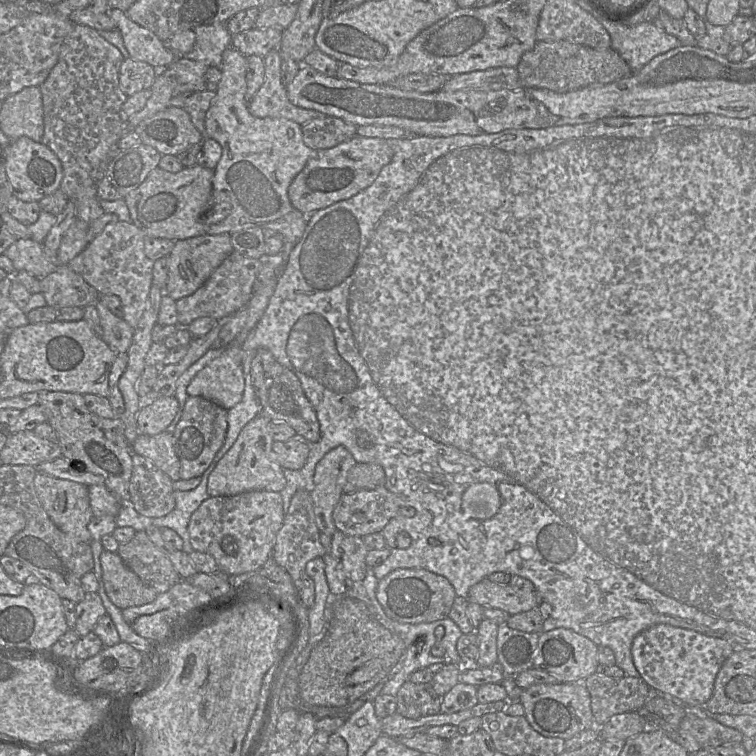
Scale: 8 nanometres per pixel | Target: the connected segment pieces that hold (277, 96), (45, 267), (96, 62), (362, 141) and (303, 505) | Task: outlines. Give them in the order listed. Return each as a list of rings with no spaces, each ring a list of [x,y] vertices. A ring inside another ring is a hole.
[[[279,49],[272,50],[265,57],[265,80],[254,98],[249,102],[250,113],[257,118],[284,118],[305,125],[327,115],[316,110],[293,105],[287,96],[281,77],[282,56]]]
[[[18,239],[8,247],[5,254],[13,263],[16,271],[26,271],[41,279],[57,267],[56,257],[45,254],[43,243],[30,239]]]
[[[75,24],[65,39],[56,65],[39,86],[42,94],[44,134],[41,143],[54,152],[63,168],[60,189],[75,205],[76,218],[92,223],[104,214],[97,197],[97,187],[109,163],[116,155],[119,140],[126,134],[120,109],[128,96],[120,89],[119,71],[124,58],[117,47],[106,41],[94,28]]]
[[[355,136],[332,148],[319,150],[292,181],[288,189],[289,199],[294,208],[305,215],[311,215],[370,186],[382,168],[390,163],[393,155],[393,149],[387,140],[362,136]]]
[[[297,491],[291,499],[288,512],[284,515],[283,525],[276,535],[272,557],[291,576],[302,604],[308,609],[314,605],[315,586],[306,572],[306,564],[312,559],[322,558],[328,552],[320,541],[320,533],[310,492]]]

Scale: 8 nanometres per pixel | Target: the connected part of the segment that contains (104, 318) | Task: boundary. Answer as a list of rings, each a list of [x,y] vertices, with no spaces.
[[[100,300],[95,303],[101,327],[102,339],[117,353],[127,353],[134,329],[122,317],[114,315]]]

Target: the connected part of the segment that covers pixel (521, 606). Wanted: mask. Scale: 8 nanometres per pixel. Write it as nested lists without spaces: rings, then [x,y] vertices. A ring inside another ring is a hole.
[[[488,578],[470,588],[468,600],[482,607],[502,609],[510,615],[537,609],[543,601],[536,590],[523,591],[510,584],[491,582]]]

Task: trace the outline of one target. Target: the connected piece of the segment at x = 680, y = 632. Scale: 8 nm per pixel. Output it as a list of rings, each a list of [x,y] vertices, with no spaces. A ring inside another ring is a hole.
[[[657,624],[634,638],[631,655],[640,678],[651,689],[677,698],[689,706],[704,707],[713,693],[721,666],[735,648],[725,639],[669,624]]]

